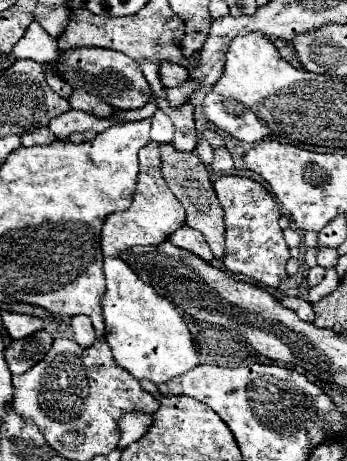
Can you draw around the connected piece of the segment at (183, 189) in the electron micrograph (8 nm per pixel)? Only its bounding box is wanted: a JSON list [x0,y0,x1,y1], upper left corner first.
[160,144,224,258]

